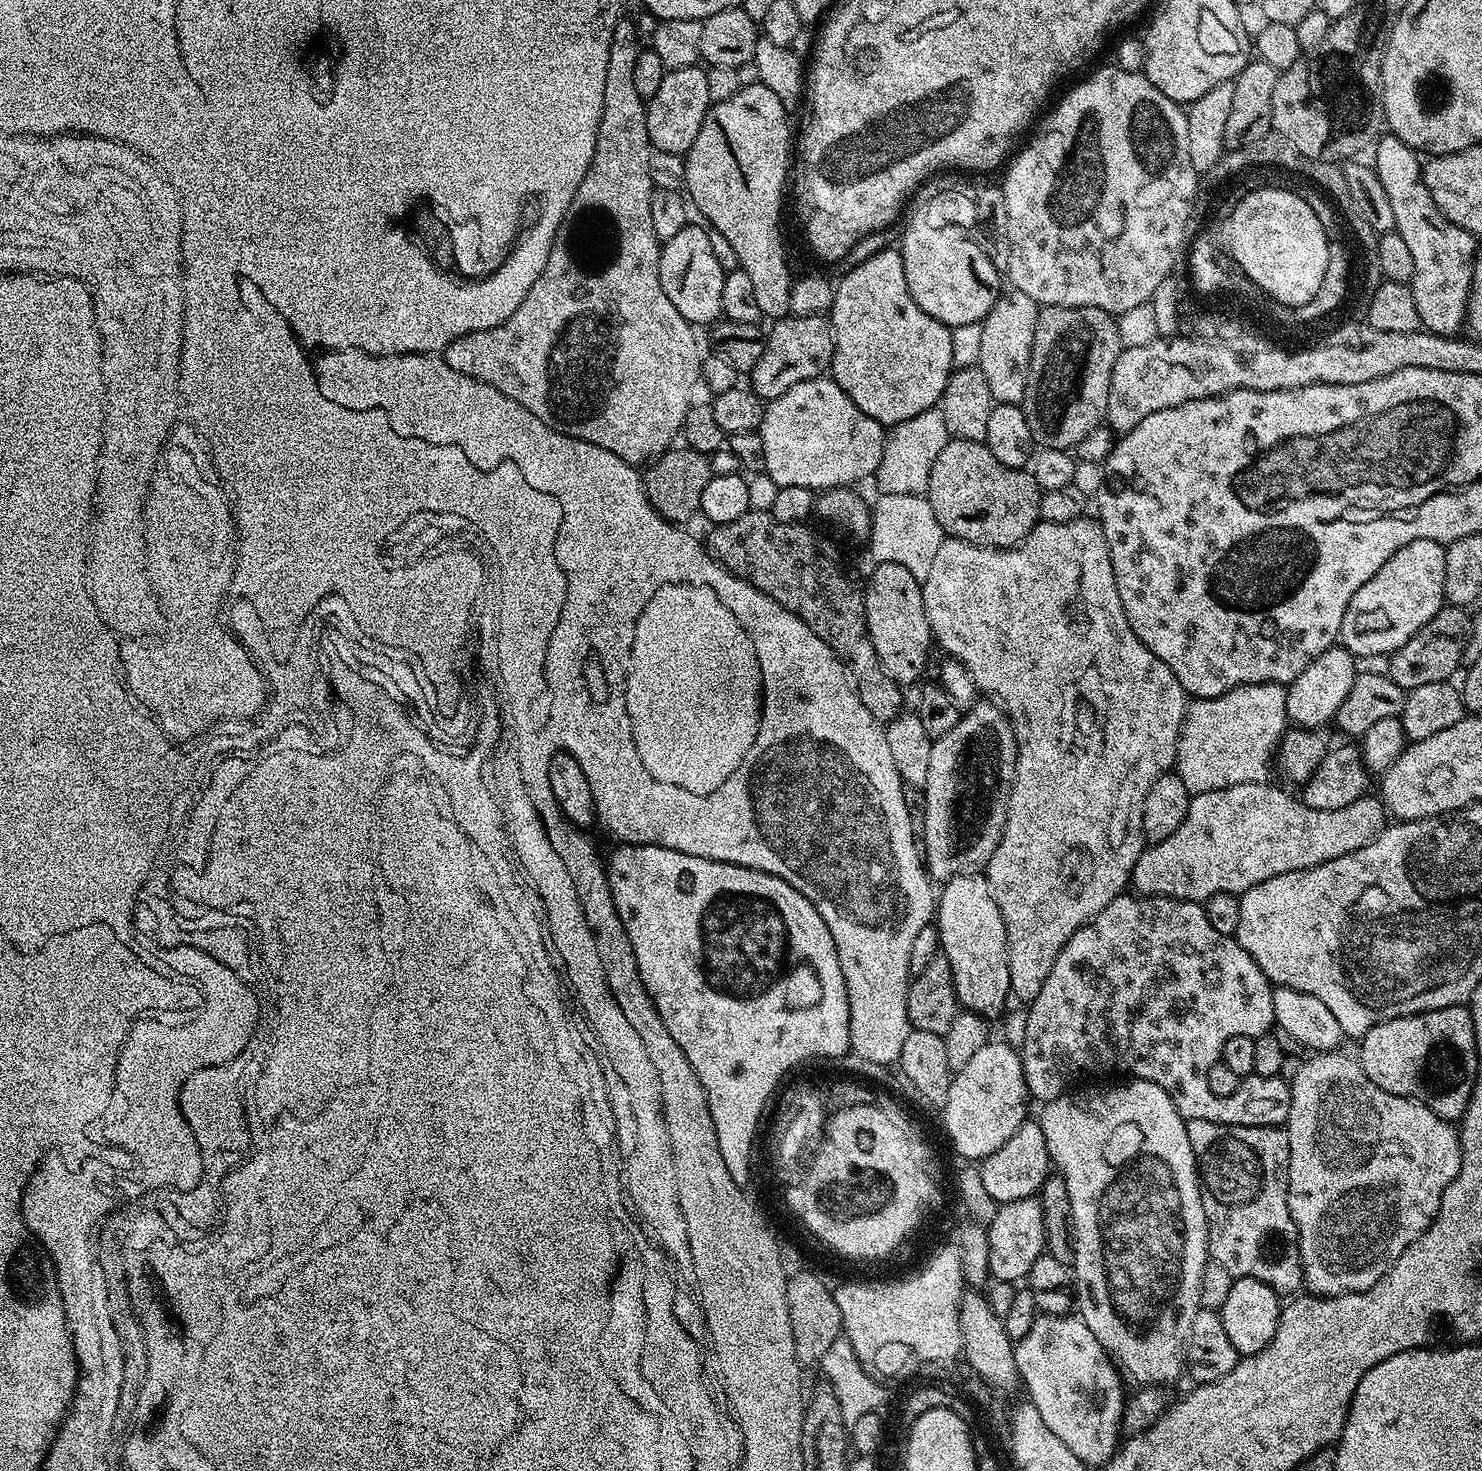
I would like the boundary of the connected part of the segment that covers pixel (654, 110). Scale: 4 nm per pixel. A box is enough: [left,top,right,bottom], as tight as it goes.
[643,64,711,154]

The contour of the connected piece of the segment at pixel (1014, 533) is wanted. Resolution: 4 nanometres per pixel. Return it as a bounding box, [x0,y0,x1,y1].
[926,439,1041,548]

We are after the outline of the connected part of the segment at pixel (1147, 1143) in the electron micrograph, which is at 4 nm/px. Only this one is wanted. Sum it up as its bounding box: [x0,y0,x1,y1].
[1038,1080,1208,1386]

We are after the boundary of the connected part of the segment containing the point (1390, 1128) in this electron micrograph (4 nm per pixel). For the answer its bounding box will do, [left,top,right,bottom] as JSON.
[1286,1051,1460,1296]

